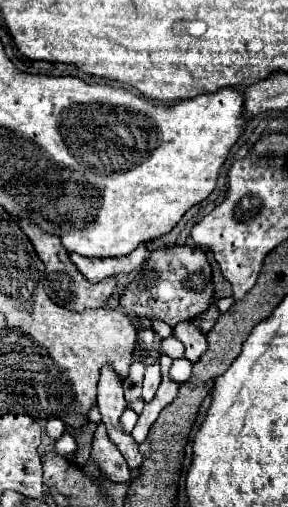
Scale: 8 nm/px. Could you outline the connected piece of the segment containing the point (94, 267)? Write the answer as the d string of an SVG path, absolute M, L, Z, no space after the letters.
M139 245L133 253L125 257L107 257L107 259L91 259L77 253L69 253L69 259L73 265L89 279L89 281L103 281L107 277L113 277L117 273L131 273L141 269L145 259L149 257L149 251L145 245Z

